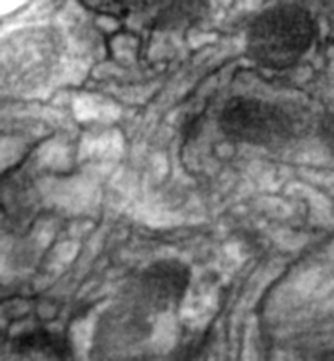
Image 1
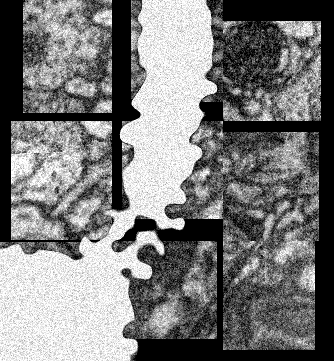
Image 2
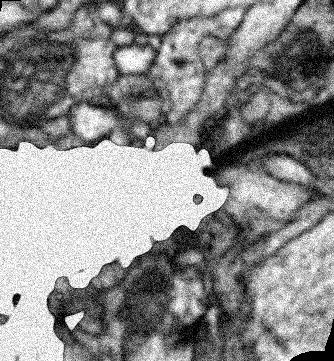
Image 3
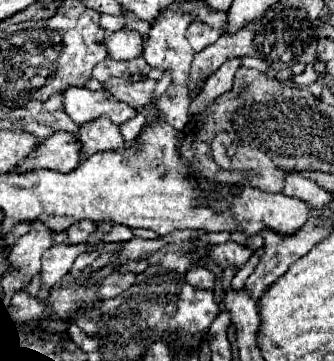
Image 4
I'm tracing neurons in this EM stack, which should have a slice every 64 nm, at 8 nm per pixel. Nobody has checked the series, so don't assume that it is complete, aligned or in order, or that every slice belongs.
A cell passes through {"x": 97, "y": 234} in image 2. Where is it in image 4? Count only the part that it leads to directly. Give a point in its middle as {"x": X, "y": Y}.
{"x": 58, "y": 261}

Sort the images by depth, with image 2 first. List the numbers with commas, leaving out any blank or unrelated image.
2, 1, 4, 3

